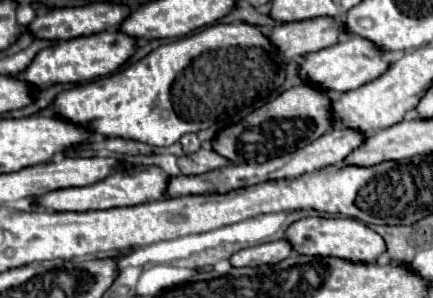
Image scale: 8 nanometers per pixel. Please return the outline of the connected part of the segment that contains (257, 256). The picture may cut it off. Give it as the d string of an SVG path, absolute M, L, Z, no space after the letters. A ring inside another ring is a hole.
M279 239L279 241L241 249L239 253L235 253L231 257L231 265L235 265L235 267L257 267L257 265L265 265L265 263L275 265L275 263L281 263L283 259L287 259L291 253L295 253L293 245L287 239Z

